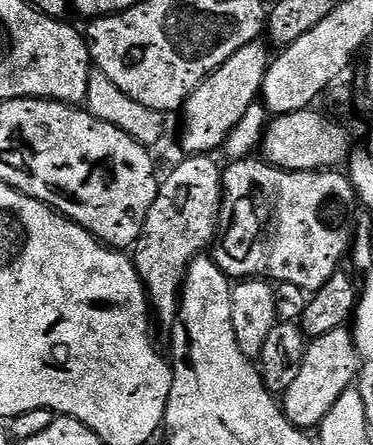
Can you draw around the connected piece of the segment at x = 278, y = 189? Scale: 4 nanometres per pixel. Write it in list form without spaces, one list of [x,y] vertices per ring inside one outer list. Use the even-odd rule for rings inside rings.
[[[261,158],[235,160],[227,165],[222,174],[220,193],[224,205],[226,233],[223,236],[222,233],[215,235],[214,238],[212,255],[216,266],[220,266],[220,270],[234,282],[254,277],[269,278],[280,284],[300,286],[300,290],[307,294],[318,292],[343,267],[342,259],[345,256],[347,259],[354,242],[356,197],[349,175],[338,170],[285,172]],[[258,196],[278,196],[278,205],[274,208],[274,233],[263,244],[258,244],[258,216],[254,213],[254,203]]]

